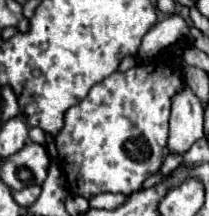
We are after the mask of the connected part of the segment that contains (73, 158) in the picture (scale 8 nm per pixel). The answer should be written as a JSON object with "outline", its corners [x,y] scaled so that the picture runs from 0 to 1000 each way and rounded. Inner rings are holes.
{"outline":[[[785,287],[660,296],[603,333],[545,333],[488,380],[450,389],[402,463],[316,509],[306,593],[268,620],[268,676],[287,722],[287,778],[325,815],[364,898],[440,917],[488,889],[545,889],[622,907],[670,880],[708,815],[766,796],[804,694],[804,537],[813,454],[871,398],[871,343]]]}

